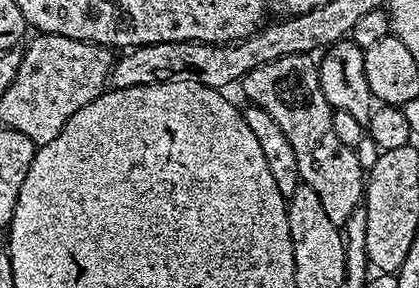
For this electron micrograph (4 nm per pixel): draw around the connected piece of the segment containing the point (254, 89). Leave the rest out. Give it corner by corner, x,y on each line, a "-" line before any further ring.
306,54
279,58
241,77
239,88
245,91
252,107
267,110
267,114
275,118
279,130
283,130
283,138
287,138
291,150
295,150
301,180
319,194
327,218
338,226
344,226
355,206
363,203
367,172
361,168
356,151
339,142
335,134
332,126
335,109
321,93
314,57

